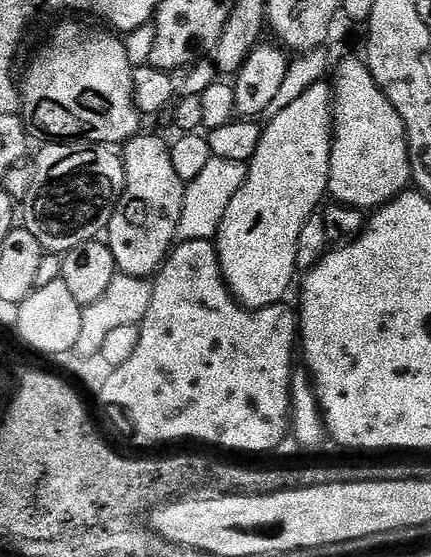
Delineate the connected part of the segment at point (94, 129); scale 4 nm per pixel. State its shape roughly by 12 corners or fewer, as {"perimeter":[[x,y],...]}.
{"perimeter":[[59,22],[21,75],[50,140],[143,129],[125,41]]}

